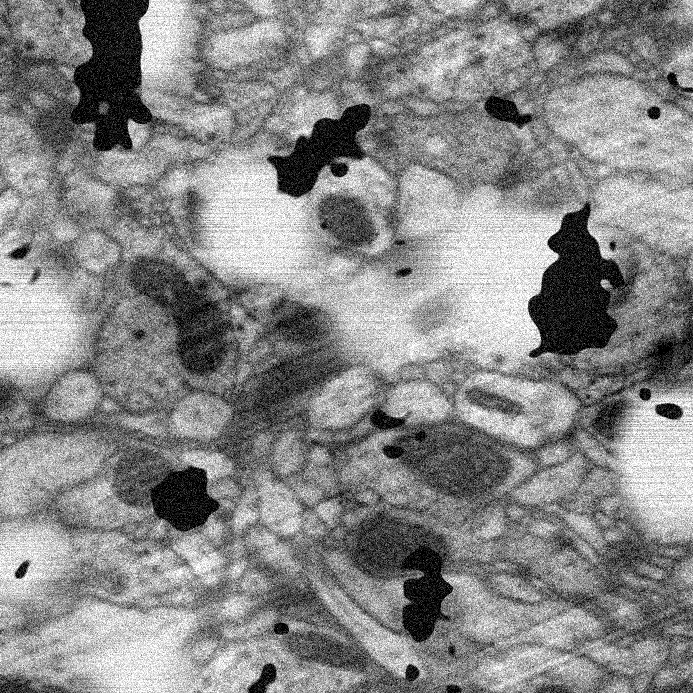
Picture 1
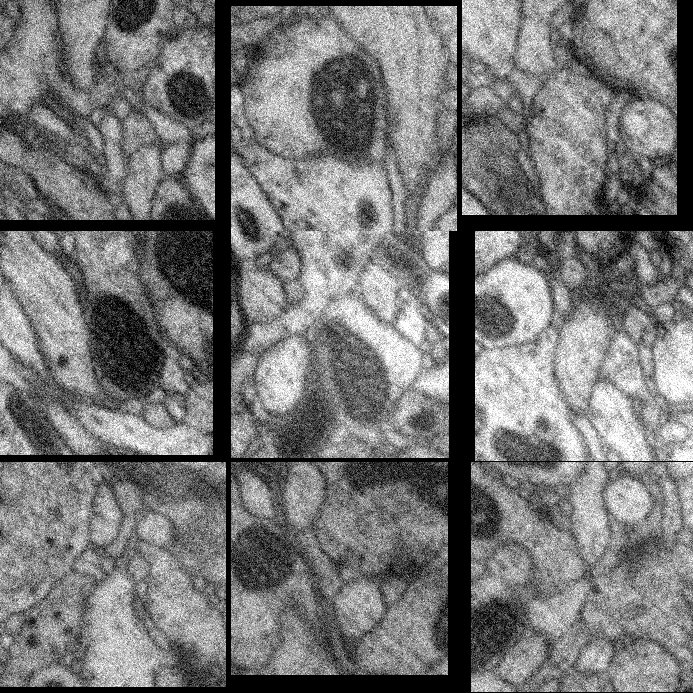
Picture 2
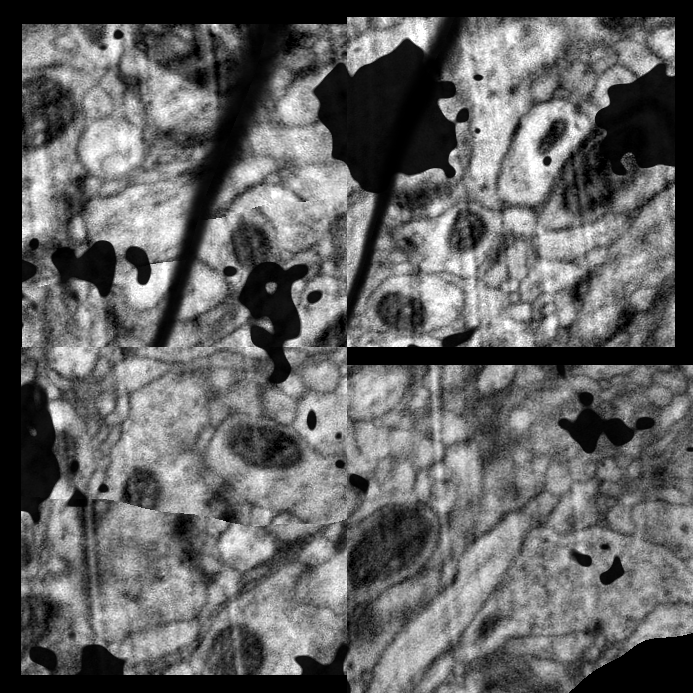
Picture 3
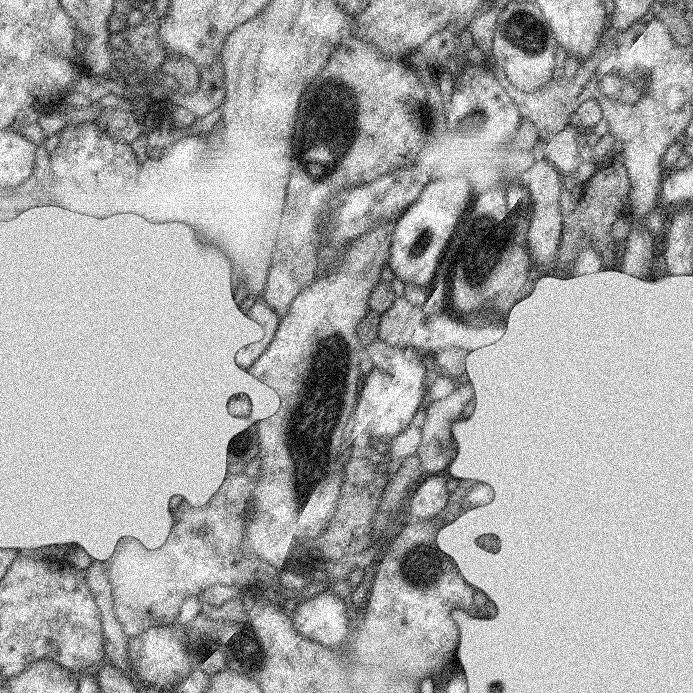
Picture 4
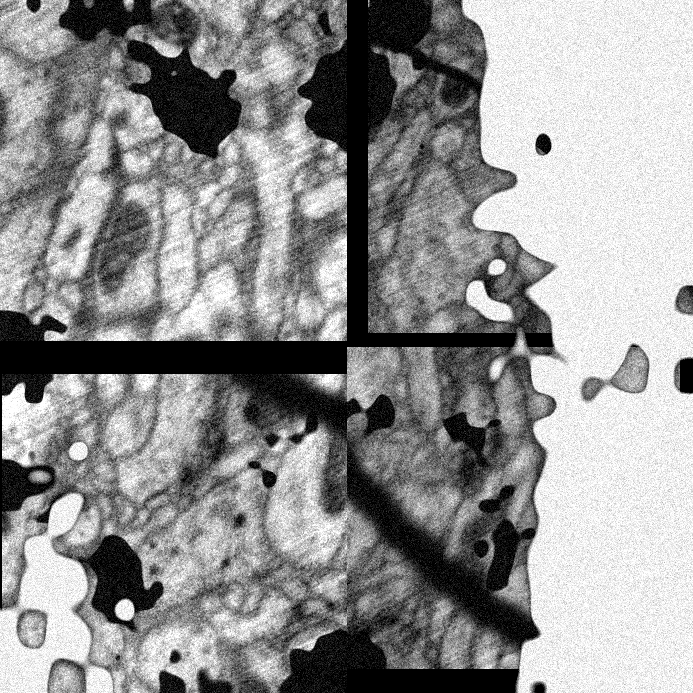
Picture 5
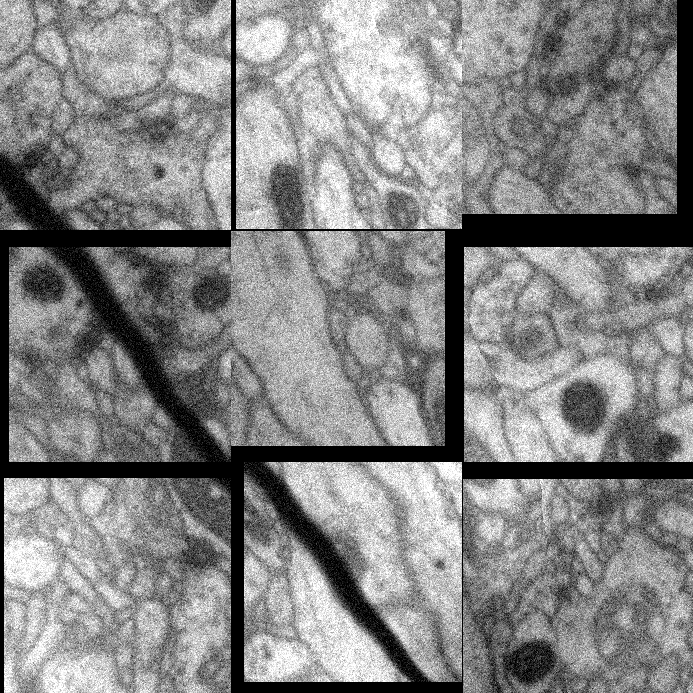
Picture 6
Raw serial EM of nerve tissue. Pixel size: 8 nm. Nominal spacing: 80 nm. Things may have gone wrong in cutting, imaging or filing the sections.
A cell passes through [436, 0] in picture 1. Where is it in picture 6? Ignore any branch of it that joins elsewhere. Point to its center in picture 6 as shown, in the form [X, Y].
[34, 562]

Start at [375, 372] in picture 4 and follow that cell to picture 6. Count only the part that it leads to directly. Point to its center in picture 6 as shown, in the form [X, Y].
[335, 247]

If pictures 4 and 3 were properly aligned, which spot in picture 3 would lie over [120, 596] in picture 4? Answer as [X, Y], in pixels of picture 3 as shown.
[172, 383]

